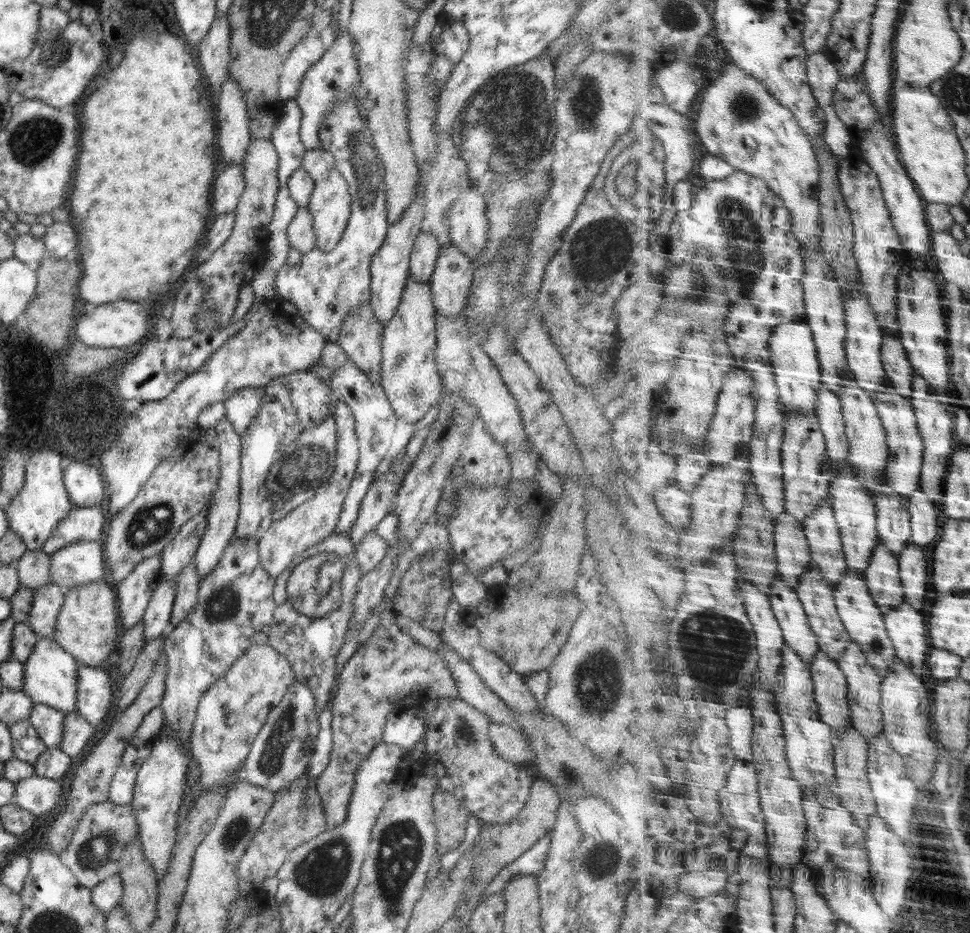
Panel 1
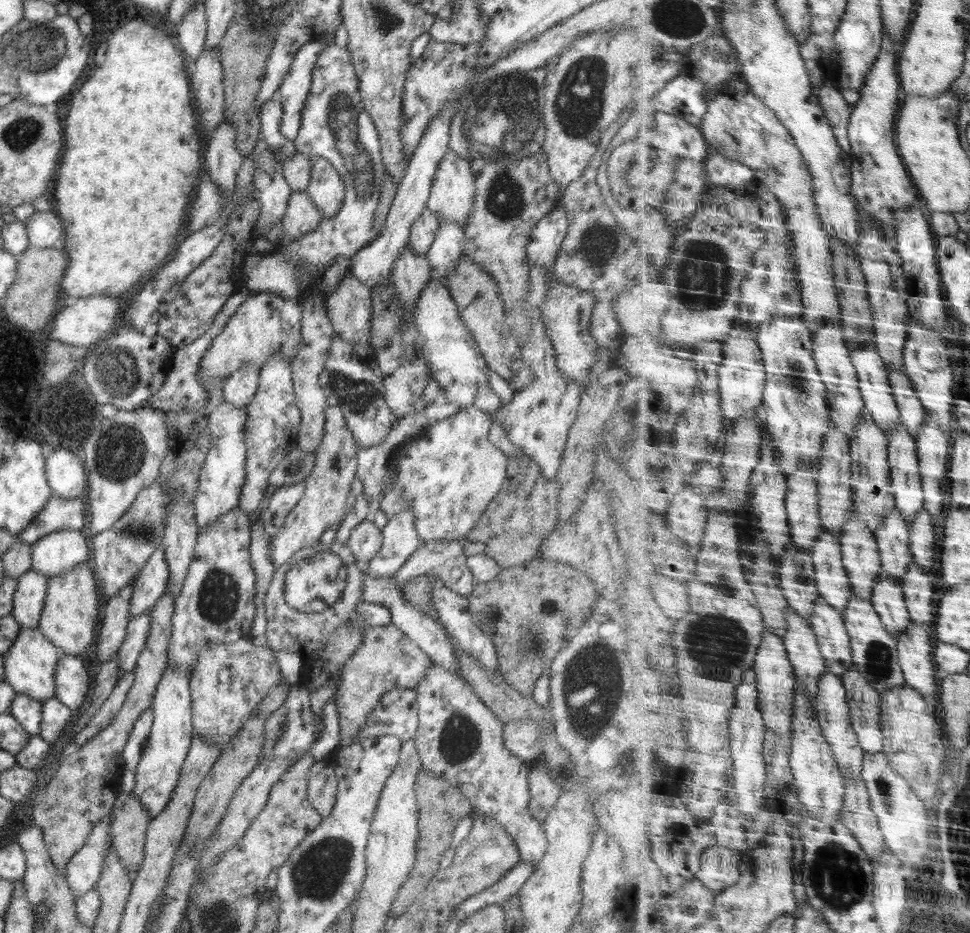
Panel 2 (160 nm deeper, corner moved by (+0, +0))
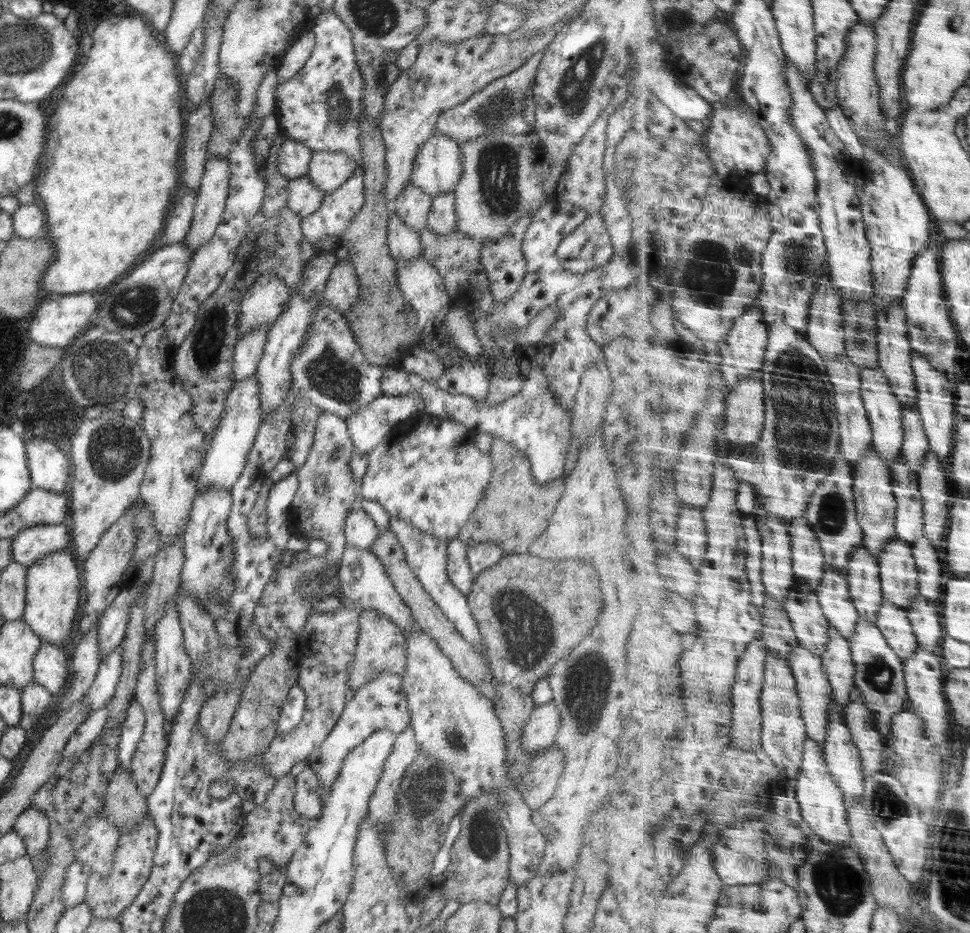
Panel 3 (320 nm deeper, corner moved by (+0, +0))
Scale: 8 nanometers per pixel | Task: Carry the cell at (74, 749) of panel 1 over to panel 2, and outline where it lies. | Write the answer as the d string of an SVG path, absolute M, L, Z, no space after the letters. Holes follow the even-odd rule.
M56 697L41 701L41 723L39 735L49 743L62 740L64 726L68 728L74 720L74 711Z

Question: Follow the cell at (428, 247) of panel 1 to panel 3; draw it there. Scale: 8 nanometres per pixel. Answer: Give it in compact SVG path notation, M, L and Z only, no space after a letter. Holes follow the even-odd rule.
M410 184L395 199L391 208L407 227L412 227L419 234L422 229L428 227L427 218L431 205L430 196L424 194L420 188Z

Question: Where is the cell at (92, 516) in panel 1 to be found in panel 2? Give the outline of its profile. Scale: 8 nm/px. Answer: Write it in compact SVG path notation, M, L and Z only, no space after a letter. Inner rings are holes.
M52 495L38 512L38 516L16 539L32 545L52 532L74 530L86 533L88 518L85 503L86 501L82 498L63 499Z

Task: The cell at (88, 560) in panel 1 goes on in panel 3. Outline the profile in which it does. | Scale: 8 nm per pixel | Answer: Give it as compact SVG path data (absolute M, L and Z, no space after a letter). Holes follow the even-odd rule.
M60 523L24 528L10 540L12 540L12 561L28 568L39 560L44 560L46 556L70 550L72 538L68 523Z

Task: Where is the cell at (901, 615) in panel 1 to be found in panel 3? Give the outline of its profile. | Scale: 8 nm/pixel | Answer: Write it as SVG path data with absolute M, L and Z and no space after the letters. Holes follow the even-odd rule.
M919 647L916 654L905 662L905 673L907 676L907 686L909 690L911 708L924 717L927 721L927 734L932 740L944 746L947 740L940 740L950 730L950 720L948 720L948 703L946 698L944 674L942 674L942 658L931 649Z

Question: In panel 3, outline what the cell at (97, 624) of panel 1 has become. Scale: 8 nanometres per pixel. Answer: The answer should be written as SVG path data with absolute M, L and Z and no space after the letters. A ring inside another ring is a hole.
M72 548L46 556L28 567L26 574L26 612L23 622L39 636L42 642L63 646L72 636L74 618L78 616L80 602L80 570L76 566Z

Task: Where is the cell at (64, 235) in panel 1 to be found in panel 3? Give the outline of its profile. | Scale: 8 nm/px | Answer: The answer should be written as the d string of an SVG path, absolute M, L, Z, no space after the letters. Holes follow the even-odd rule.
M37 201L23 204L11 216L15 234L25 239L46 236L45 211Z

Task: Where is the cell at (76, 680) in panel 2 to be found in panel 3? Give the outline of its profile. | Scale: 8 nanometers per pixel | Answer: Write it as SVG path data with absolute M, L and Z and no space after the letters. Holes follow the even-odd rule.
M42 642L34 660L34 681L54 697L68 686L70 664L62 647Z

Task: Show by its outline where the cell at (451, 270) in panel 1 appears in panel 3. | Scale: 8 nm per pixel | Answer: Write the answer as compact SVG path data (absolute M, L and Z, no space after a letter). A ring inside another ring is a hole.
M438 194L431 198L432 207L428 213L427 226L436 234L446 236L457 228L455 213L455 196L453 194Z

